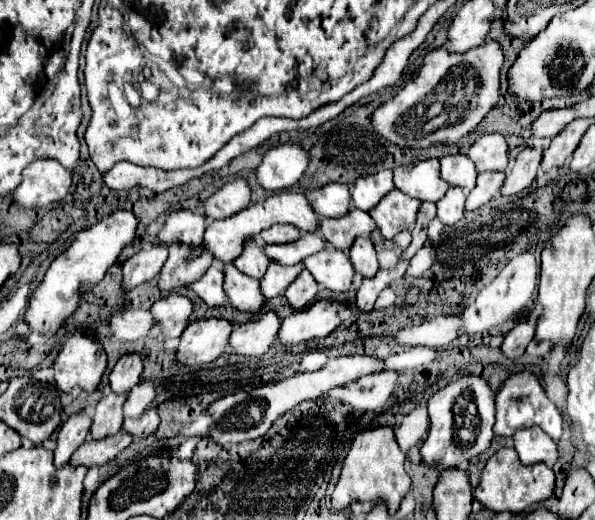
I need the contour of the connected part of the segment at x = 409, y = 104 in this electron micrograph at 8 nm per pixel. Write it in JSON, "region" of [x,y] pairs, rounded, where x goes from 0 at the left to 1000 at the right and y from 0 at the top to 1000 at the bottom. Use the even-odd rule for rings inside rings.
{"region":[[[820,77],[810,88],[783,96],[780,104],[763,104],[763,100],[753,100],[750,92],[726,96],[723,104],[716,104],[706,142],[699,142],[699,150],[692,150],[666,181],[666,188],[632,208],[625,223],[632,238],[632,254],[639,254],[639,262],[655,269],[659,277],[686,281],[686,285],[719,285],[729,277],[766,277],[783,258],[790,258],[807,238],[807,231],[837,200],[844,185],[840,181],[844,127],[847,127],[847,100],[844,100],[844,88],[830,77]]]}

